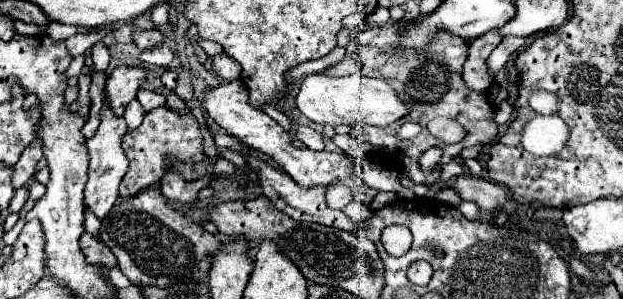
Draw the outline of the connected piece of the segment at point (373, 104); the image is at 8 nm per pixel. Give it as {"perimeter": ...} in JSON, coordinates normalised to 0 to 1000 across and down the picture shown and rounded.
{"perimeter":[[[518,244],[493,251],[483,278],[477,318],[480,371],[509,418],[605,418],[621,425],[650,385],[657,385],[657,358],[637,324],[634,298],[615,264],[596,264],[586,251],[560,251],[560,258],[525,258]]]}

